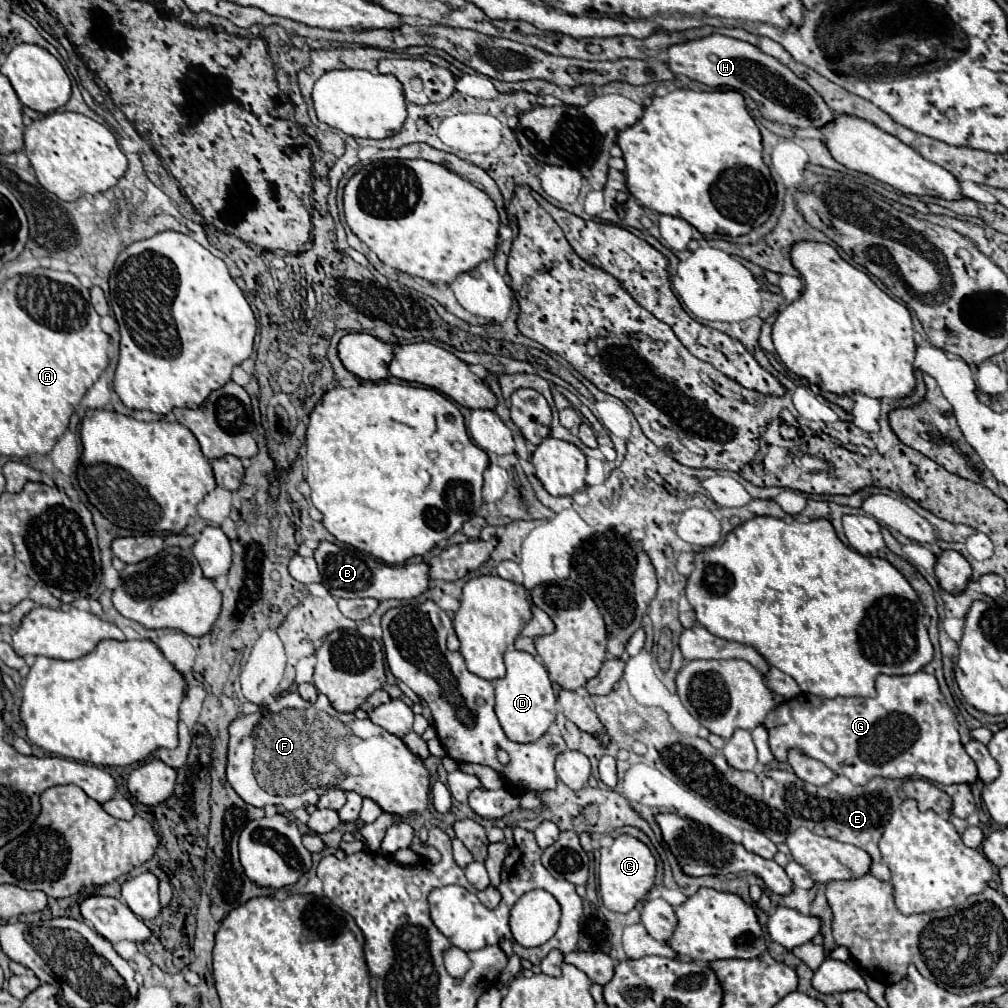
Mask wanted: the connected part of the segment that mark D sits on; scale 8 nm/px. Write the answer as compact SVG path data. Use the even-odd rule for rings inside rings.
M508 650L504 654L506 676L494 680L496 690L496 716L504 734L514 742L536 742L542 734L548 732L550 724L556 720L556 694L552 682L542 662L532 654L522 650Z

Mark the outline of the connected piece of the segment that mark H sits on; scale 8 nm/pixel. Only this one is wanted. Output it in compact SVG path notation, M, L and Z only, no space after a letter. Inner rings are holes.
M710 34L698 40L672 44L668 46L666 56L668 68L676 74L688 76L712 88L732 88L742 94L748 94L756 102L762 116L768 120L802 128L820 128L832 120L832 110L824 104L822 96L810 84L806 84L784 64L764 54L752 44L720 34Z

